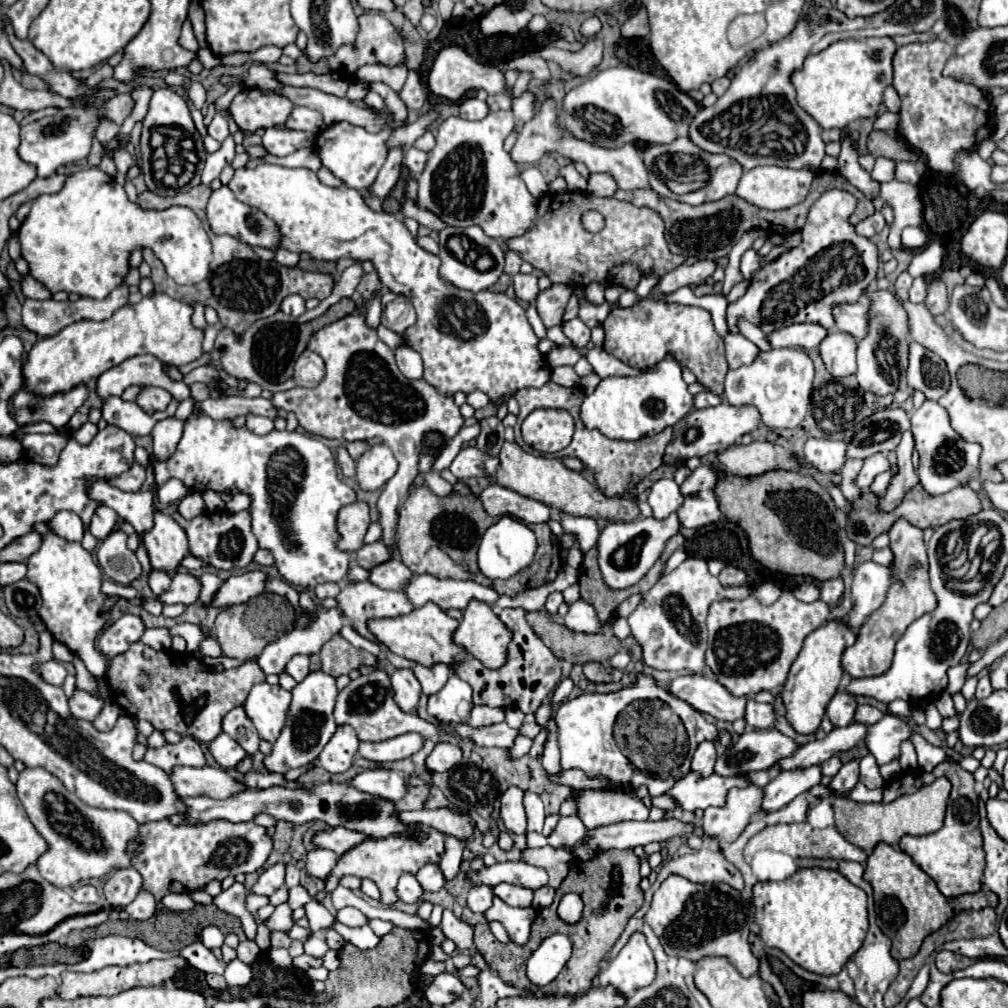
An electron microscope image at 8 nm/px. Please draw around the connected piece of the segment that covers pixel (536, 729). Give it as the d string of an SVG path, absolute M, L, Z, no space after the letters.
M527 714L527 716L525 716L523 726L519 728L519 732L521 732L523 736L529 736L529 738L535 738L541 730L543 730L543 726L541 726L541 724L537 724L535 714Z

